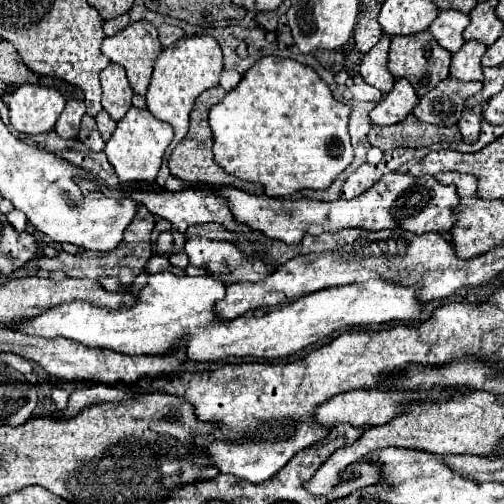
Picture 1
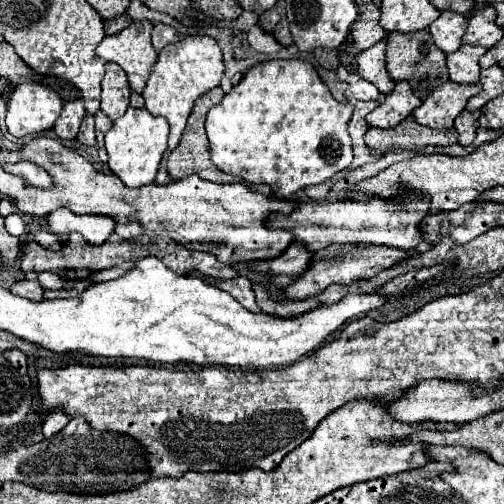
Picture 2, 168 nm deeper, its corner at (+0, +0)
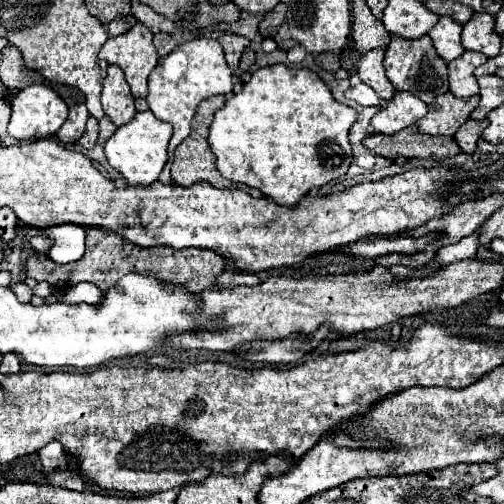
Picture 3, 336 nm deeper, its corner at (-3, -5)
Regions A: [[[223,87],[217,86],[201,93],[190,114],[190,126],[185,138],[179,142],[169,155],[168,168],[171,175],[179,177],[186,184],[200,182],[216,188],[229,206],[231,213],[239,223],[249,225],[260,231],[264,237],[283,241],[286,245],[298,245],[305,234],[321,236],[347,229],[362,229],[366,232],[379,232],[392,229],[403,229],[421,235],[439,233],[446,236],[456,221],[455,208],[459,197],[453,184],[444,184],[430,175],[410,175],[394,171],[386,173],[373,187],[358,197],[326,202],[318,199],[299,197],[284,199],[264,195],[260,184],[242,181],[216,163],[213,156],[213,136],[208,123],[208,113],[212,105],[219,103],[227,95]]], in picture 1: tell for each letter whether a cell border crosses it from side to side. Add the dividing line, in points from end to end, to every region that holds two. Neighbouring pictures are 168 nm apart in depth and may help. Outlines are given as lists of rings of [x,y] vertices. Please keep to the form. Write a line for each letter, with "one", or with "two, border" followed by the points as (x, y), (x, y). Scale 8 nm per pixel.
A: two, border (215, 187), (217, 185), (235, 186), (251, 194), (263, 195)

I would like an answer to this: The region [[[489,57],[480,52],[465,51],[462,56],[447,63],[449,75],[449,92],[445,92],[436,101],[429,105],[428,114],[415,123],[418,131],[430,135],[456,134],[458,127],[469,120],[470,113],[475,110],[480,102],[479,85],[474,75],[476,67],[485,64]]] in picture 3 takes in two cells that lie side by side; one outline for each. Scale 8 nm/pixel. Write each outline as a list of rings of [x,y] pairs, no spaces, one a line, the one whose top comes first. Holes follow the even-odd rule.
[[[465,51],[462,56],[448,62],[450,93],[462,99],[479,95],[479,85],[474,69],[485,64],[488,59],[489,57],[480,52]]]
[[[445,92],[429,105],[428,114],[415,123],[418,131],[430,135],[456,134],[458,127],[469,120],[470,113],[480,102],[479,95],[456,98],[455,94]]]

